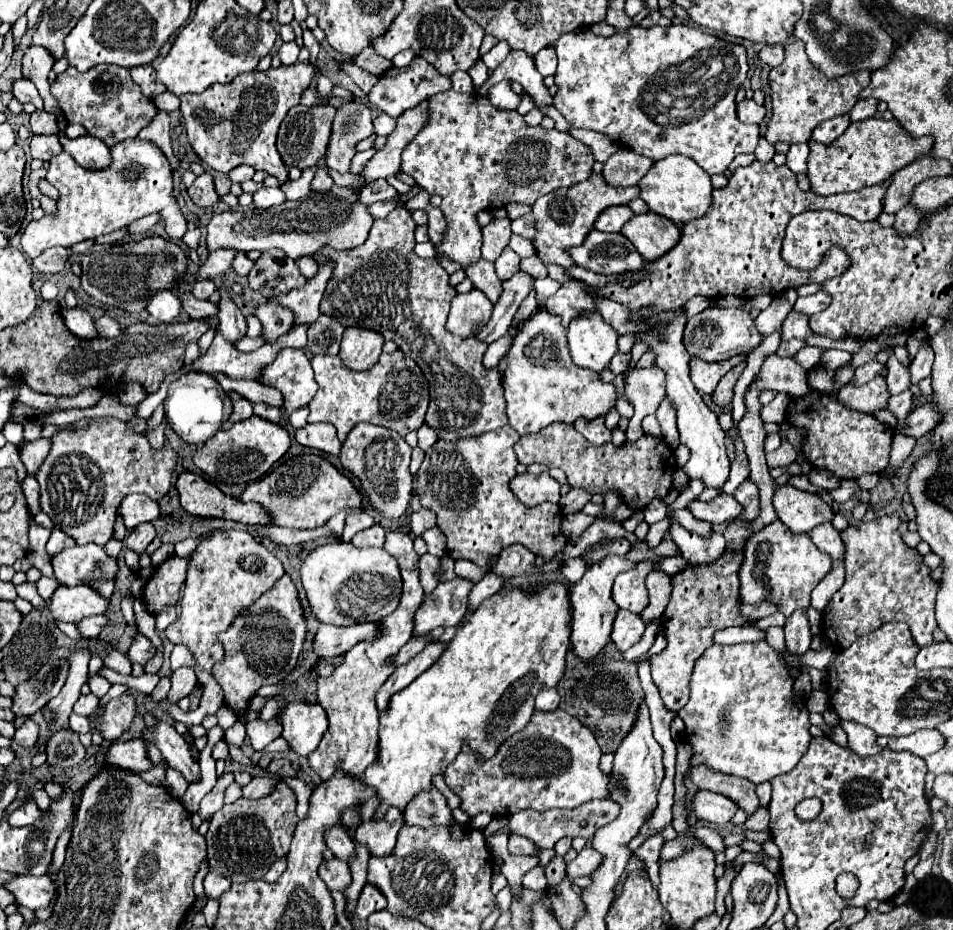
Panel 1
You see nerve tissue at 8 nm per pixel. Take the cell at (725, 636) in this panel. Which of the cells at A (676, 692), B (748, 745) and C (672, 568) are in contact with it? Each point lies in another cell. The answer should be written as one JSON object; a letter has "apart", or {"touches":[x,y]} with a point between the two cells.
{"A":{"touches":[728,626]},"B":{"touches":[738,643]},"C":"apart"}

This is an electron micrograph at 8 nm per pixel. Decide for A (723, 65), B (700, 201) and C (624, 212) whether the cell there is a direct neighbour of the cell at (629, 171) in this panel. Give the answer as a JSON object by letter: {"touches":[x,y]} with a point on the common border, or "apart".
{"A":{"touches":[637,153]},"B":{"touches":[645,174]},"C":"apart"}

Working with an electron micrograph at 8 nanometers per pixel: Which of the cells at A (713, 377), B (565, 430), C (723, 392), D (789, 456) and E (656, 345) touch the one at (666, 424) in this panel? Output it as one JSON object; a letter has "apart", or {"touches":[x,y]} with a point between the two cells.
{"A":"apart","B":{"touches":[667,442]},"C":"apart","D":"apart","E":{"touches":[675,418]}}

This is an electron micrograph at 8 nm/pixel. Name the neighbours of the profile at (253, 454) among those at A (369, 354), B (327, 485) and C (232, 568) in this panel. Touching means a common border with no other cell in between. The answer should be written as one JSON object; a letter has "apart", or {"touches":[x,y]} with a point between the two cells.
{"A":"apart","B":{"touches":[263,476]},"C":"apart"}

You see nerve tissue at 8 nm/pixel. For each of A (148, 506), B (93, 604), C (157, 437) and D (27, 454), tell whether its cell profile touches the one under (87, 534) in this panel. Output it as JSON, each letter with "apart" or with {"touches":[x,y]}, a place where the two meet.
{"A":{"touches":[137,493]},"B":"apart","C":{"touches":[152,447]},"D":{"touches":[45,458]}}

